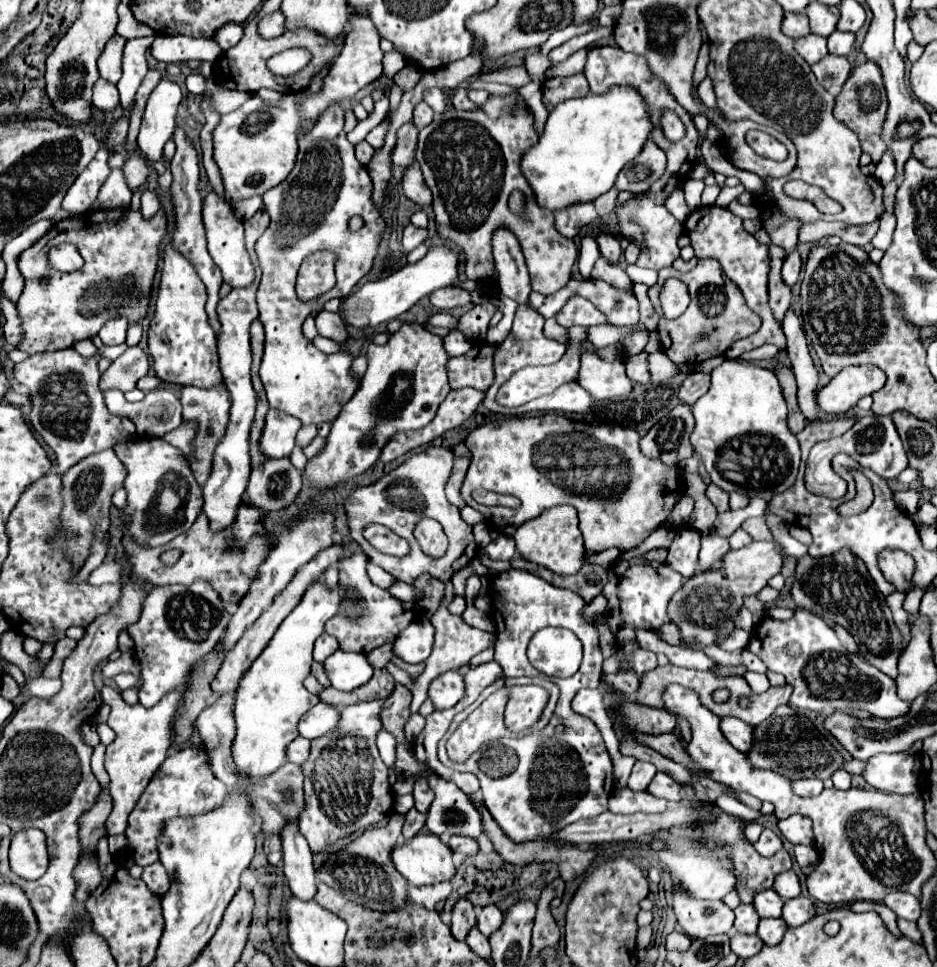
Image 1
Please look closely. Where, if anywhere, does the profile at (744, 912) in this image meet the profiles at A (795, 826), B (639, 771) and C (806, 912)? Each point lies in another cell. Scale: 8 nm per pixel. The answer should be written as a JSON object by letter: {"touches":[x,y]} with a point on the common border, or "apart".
{"A":"apart","B":"apart","C":"apart"}

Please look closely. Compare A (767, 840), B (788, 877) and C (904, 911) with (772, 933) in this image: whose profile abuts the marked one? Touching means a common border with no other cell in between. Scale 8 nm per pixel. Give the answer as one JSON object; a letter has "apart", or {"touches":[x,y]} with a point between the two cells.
{"A":"apart","B":"apart","C":"apart"}

